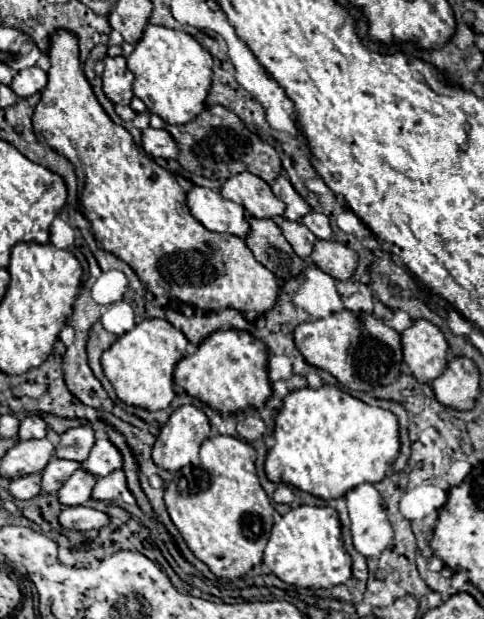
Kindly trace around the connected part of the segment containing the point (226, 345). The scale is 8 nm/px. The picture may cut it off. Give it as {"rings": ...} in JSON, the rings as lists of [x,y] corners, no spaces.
{"rings":[[[245,330],[213,332],[197,352],[177,364],[175,382],[185,388],[189,396],[199,398],[219,412],[263,408],[273,392],[267,374],[267,346]]]}

